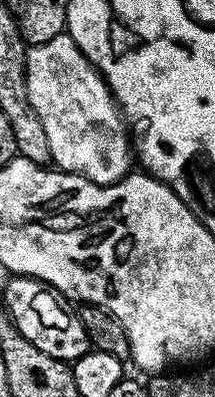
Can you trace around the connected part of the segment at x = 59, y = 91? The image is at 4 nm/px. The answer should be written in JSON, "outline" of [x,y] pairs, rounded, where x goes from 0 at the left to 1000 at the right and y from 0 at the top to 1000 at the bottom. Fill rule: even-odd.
{"outline":[[[274,86],[251,91],[251,101],[214,101],[214,111],[177,111],[172,116],[130,116],[116,141],[116,186],[121,186],[121,229],[135,234],[140,262],[158,267],[158,280],[177,282],[177,295],[195,307],[195,317],[214,327],[219,350],[228,355],[233,383],[242,385],[237,406],[256,411],[274,426],[307,438],[372,438],[386,448],[409,448],[437,463],[460,469],[507,469],[558,451],[581,448],[623,418],[623,368],[605,355],[605,327],[586,315],[558,272],[540,262],[540,249],[521,244],[512,222],[484,209],[484,191],[447,169],[428,166],[419,151],[400,151],[400,141],[363,121],[363,111],[344,111],[335,93],[312,86]]]}

